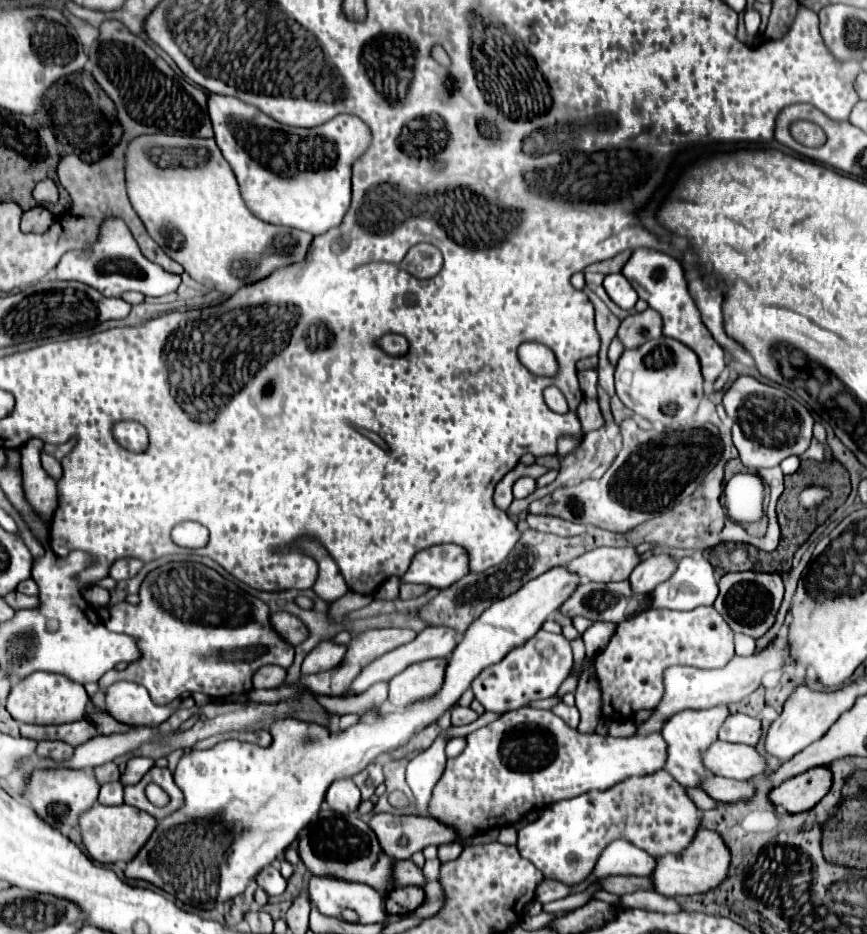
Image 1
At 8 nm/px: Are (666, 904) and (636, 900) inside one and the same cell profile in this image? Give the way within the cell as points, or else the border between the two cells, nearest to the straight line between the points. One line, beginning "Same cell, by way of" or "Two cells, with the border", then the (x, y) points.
Same cell, by way of (651, 900)

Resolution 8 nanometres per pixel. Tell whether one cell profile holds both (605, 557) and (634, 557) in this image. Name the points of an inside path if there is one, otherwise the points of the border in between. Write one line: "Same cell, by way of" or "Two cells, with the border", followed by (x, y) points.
Same cell, by way of (619, 557)

